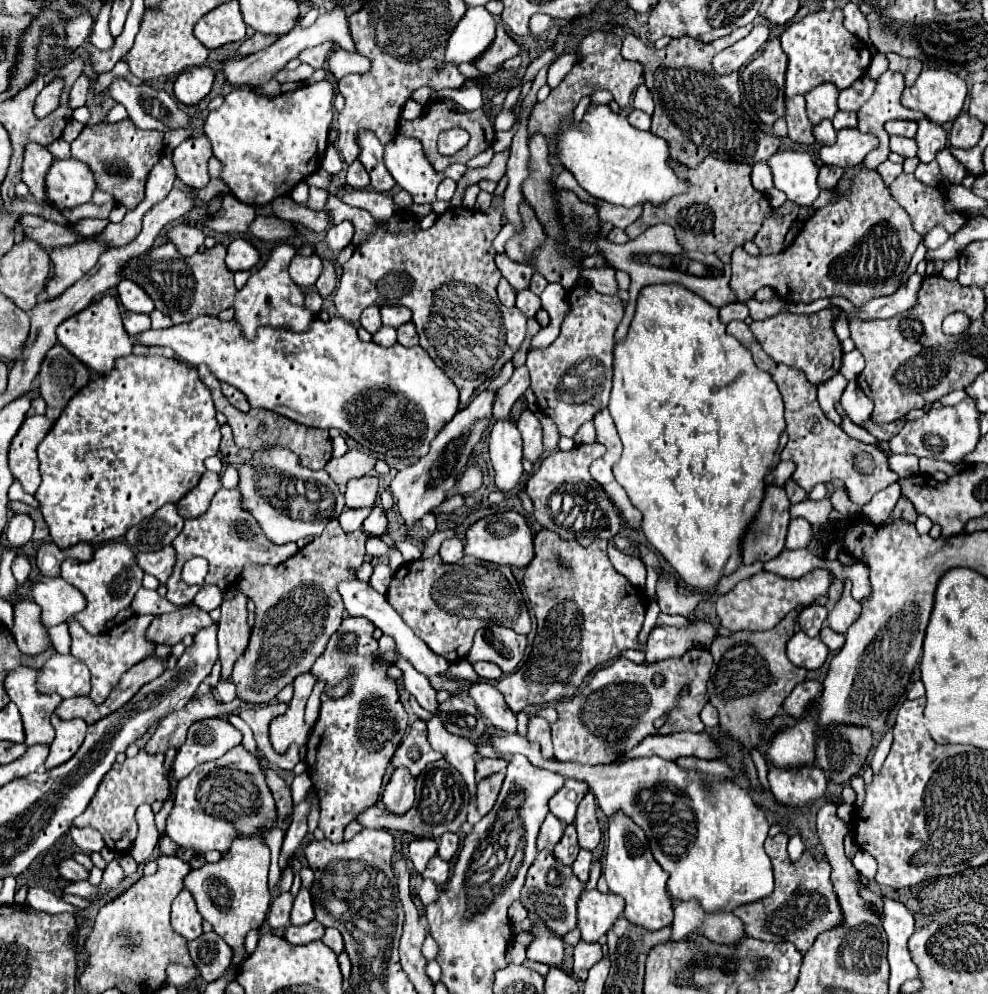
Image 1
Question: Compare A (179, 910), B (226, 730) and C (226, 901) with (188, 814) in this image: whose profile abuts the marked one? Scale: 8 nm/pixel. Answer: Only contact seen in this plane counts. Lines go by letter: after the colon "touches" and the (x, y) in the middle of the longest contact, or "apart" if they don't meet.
A: apart
B: touches (210, 760)
C: touches (241, 837)

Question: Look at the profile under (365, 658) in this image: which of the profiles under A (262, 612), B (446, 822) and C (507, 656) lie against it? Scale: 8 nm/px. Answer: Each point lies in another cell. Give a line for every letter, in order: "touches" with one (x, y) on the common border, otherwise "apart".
A: touches (328, 642)
B: touches (364, 810)
C: apart

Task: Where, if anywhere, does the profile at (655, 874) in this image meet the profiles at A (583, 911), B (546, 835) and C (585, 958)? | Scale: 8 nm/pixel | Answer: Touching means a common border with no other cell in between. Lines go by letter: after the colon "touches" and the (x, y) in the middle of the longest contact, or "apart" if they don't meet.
A: touches (621, 900)
B: apart
C: apart

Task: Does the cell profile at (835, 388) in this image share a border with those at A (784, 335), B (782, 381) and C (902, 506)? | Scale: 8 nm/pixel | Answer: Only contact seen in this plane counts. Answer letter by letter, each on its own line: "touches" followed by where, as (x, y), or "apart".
A: touches (829, 379)
B: touches (822, 409)
C: apart

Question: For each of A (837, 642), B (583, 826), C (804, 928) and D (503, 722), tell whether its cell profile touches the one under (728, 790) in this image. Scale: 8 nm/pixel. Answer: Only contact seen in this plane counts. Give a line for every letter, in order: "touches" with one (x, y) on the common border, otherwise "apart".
A: apart
B: touches (595, 798)
C: touches (773, 878)
D: touches (502, 729)

